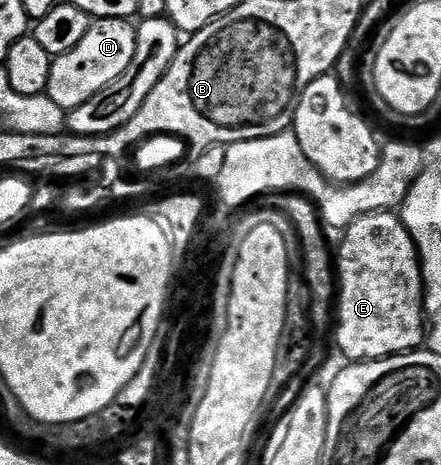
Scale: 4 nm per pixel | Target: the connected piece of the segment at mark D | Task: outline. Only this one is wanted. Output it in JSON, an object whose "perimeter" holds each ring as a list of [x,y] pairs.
{"perimeter":[[[97,19],[94,20],[80,41],[69,53],[54,56],[49,69],[49,85],[46,95],[63,111],[77,109],[77,105],[85,105],[89,97],[97,97],[101,89],[113,85],[129,65],[133,65],[133,57],[137,53],[137,27],[131,19]]]}

